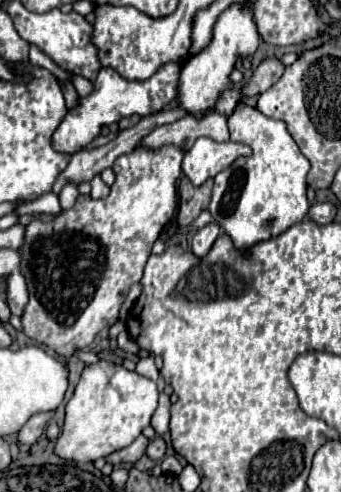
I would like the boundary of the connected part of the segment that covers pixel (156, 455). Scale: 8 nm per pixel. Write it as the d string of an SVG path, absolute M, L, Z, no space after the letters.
M157 436L157 438L153 438L153 440L149 442L149 446L147 446L147 456L153 458L153 460L161 460L161 458L165 456L165 450L167 450L165 440L163 440L161 436Z

